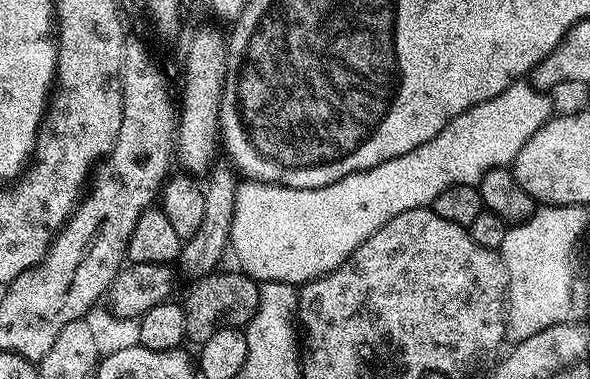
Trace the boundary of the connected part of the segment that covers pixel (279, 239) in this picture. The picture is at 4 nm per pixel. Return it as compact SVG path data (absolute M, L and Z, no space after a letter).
M521 79L506 87L494 99L486 99L458 115L430 143L406 151L406 155L378 163L366 171L346 175L329 185L317 189L295 189L285 185L267 185L264 181L244 179L237 184L234 195L232 226L228 228L230 253L236 256L239 272L248 274L258 283L281 281L297 287L305 281L324 277L334 271L374 231L383 225L391 225L403 213L411 209L431 206L442 191L455 185L479 186L480 181L491 169L511 166L518 151L553 116L552 101L547 92L534 88L527 80Z

